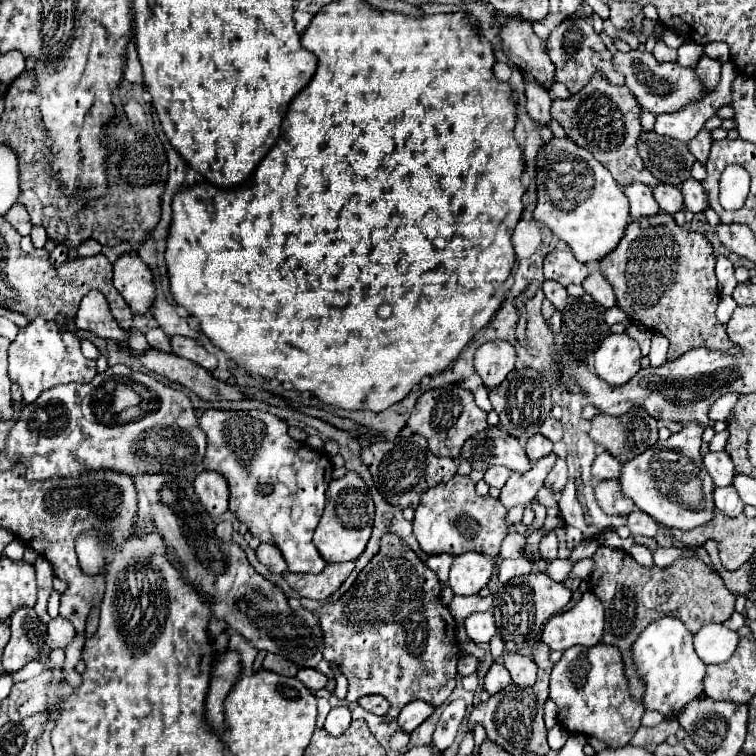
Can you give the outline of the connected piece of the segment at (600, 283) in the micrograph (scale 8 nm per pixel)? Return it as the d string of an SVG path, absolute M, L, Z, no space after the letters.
M591 273L583 283L583 289L603 307L613 307L615 305L615 293L613 293L613 287L609 285L609 281L599 273Z

